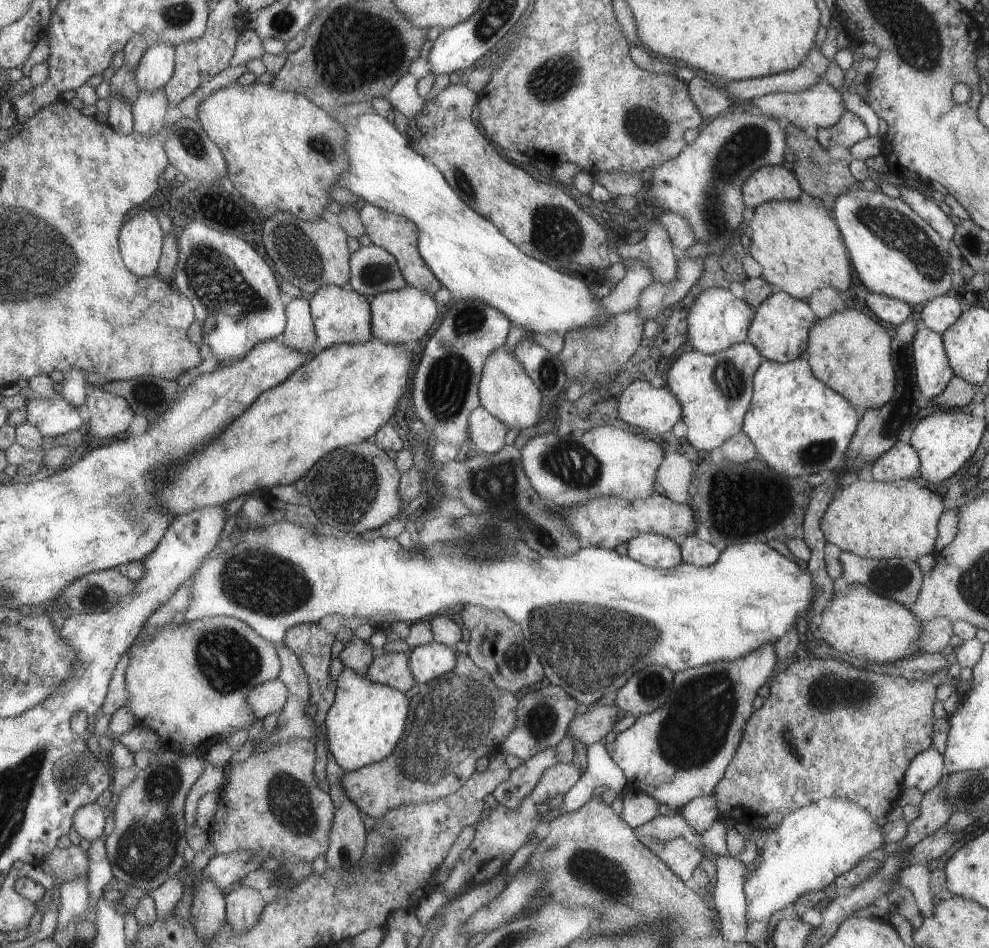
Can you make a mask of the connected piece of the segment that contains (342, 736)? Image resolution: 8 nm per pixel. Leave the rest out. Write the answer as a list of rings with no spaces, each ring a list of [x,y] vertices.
[[[343,667],[336,681],[334,702],[327,709],[325,718],[327,744],[337,766],[344,771],[354,771],[382,761],[393,753],[405,729],[409,706],[410,703],[403,693],[371,682]]]

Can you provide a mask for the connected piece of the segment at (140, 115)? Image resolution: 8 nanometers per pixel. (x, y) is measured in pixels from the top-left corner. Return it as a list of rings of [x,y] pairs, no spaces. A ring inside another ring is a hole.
[[[163,89],[152,93],[138,90],[138,97],[132,104],[133,131],[144,137],[155,136],[165,124],[166,104]]]

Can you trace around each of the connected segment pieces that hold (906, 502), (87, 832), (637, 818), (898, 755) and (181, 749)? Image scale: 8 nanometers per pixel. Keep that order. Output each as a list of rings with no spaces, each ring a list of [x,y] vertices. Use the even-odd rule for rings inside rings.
[[[899,479],[888,483],[879,481],[847,481],[834,494],[824,515],[820,519],[820,529],[825,541],[831,542],[839,550],[870,559],[908,558],[915,561],[919,556],[934,554],[933,544],[937,536],[937,518],[943,514],[943,500],[913,484],[913,480]]]
[[[89,803],[82,806],[74,816],[74,830],[89,842],[104,838],[107,815],[99,804]]]
[[[626,789],[621,795],[621,818],[632,829],[648,823],[657,815],[656,800],[643,791],[629,791]]]
[[[834,653],[832,657],[820,659],[813,657],[808,659],[801,654],[798,659],[781,670],[777,676],[772,675],[769,684],[769,695],[763,701],[762,706],[750,714],[746,722],[746,729],[743,731],[741,744],[734,754],[733,760],[727,765],[725,776],[715,785],[712,796],[716,802],[716,809],[720,818],[727,818],[732,823],[743,822],[749,829],[761,829],[767,831],[774,829],[782,818],[797,810],[803,805],[818,801],[823,797],[841,797],[857,803],[860,807],[866,808],[876,819],[883,817],[898,800],[898,796],[903,789],[902,778],[915,756],[924,750],[929,749],[931,744],[932,724],[933,724],[933,703],[935,702],[935,689],[943,682],[946,670],[934,672],[926,681],[906,679],[876,673],[865,669],[859,663],[856,666],[846,663],[841,655]]]
[[[204,616],[193,621],[184,620],[176,628],[169,622],[151,639],[133,642],[127,655],[125,685],[129,697],[123,706],[135,716],[135,725],[151,732],[154,745],[183,755],[197,753],[201,757],[204,757],[204,749],[234,732],[242,730],[250,735],[253,720],[259,718],[252,714],[246,696],[262,682],[277,679],[281,672],[281,659],[275,645],[247,623],[231,617]]]

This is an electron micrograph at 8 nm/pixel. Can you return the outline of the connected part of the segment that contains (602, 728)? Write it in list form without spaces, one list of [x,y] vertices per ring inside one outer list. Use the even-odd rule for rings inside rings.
[[[588,707],[575,715],[574,720],[570,722],[570,729],[566,730],[566,736],[572,745],[574,742],[581,742],[586,747],[604,738],[605,734],[611,731],[615,720],[609,707]]]

